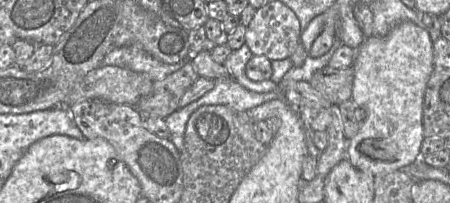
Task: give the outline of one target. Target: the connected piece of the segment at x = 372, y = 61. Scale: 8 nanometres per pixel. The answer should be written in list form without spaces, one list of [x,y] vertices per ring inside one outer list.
[[[411,21],[395,25],[385,36],[371,36],[358,48],[352,68],[352,100],[366,112],[357,134],[349,141],[346,159],[374,176],[389,173],[421,159],[423,102],[434,69],[429,29]]]

